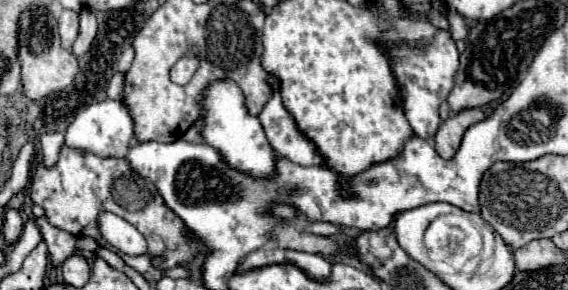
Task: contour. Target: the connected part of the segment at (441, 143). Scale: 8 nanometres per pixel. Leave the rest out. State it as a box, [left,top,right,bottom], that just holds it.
[435,109,485,159]

